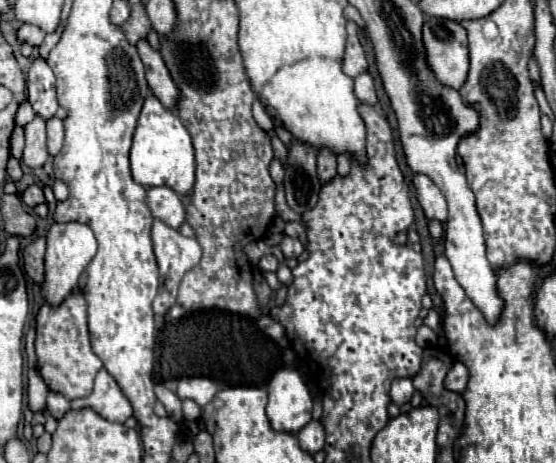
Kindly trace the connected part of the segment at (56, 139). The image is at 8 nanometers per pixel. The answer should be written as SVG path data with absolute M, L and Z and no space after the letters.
M53 117L47 121L47 149L49 155L57 155L63 145L63 121Z

